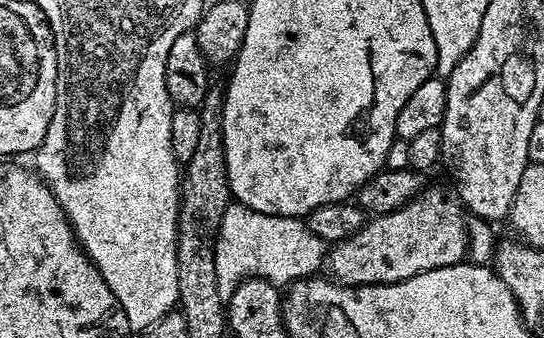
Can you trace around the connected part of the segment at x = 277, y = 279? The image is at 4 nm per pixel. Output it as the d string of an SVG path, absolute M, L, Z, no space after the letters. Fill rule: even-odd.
M236 201L223 213L213 260L219 281L219 297L226 301L244 279L265 279L279 289L288 288L297 279L308 279L322 270L327 259L327 245L311 233L304 218L268 215Z

